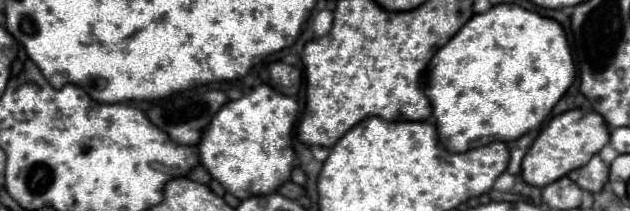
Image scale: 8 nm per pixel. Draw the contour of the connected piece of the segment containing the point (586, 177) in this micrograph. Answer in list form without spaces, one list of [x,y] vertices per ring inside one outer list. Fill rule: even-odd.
[[[595,155],[587,165],[579,167],[579,169],[573,169],[567,177],[571,181],[575,181],[581,189],[589,191],[589,193],[595,193],[595,191],[601,191],[605,181],[607,181],[607,171],[609,167],[601,161],[599,155]]]

